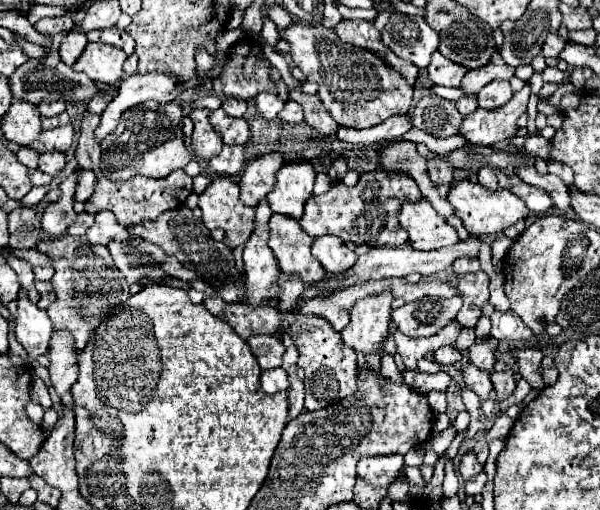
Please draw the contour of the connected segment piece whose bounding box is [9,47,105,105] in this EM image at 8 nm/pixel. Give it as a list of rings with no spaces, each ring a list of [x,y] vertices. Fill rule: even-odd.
[[[57,47],[45,57],[45,59],[29,59],[25,65],[21,65],[11,77],[11,95],[17,101],[31,101],[35,105],[45,103],[45,101],[59,101],[63,99],[65,103],[77,103],[77,101],[89,101],[97,95],[105,95],[105,89],[101,89],[95,81],[91,81],[85,73],[77,73],[71,67],[67,67],[57,53]]]

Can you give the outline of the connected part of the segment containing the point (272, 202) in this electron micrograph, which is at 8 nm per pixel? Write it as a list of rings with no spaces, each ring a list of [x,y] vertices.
[[[287,161],[277,171],[277,185],[267,195],[269,207],[273,213],[281,213],[293,219],[303,217],[305,201],[313,193],[315,171],[305,161]]]

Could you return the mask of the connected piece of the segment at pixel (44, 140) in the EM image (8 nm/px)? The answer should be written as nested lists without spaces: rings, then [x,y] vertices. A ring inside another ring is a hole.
[[[65,125],[65,127],[55,127],[49,131],[41,131],[39,139],[31,145],[31,149],[35,149],[37,153],[47,153],[47,151],[67,151],[73,143],[73,127]]]

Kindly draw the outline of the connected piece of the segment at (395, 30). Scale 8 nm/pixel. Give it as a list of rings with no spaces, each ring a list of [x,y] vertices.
[[[395,11],[381,31],[383,43],[401,59],[427,67],[431,55],[439,47],[439,35],[425,23],[423,17]]]

